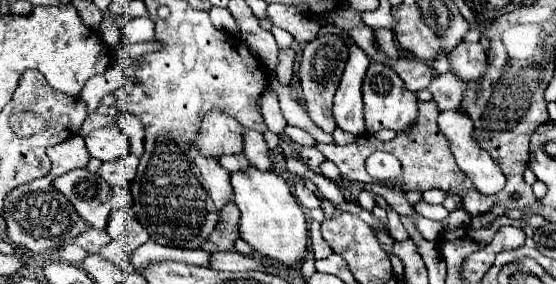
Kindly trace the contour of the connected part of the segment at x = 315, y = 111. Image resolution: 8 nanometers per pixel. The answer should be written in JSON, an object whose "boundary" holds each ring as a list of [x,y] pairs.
{"boundary":[[[331,33],[319,35],[311,43],[307,43],[303,49],[299,79],[301,79],[301,87],[303,87],[305,107],[307,107],[309,117],[315,121],[315,125],[321,127],[325,133],[333,133],[337,127],[331,107],[333,107],[333,97],[335,97],[335,91],[339,87],[339,79],[341,79],[341,73],[345,67],[345,59],[347,59],[345,41],[339,35],[331,35]]]}

